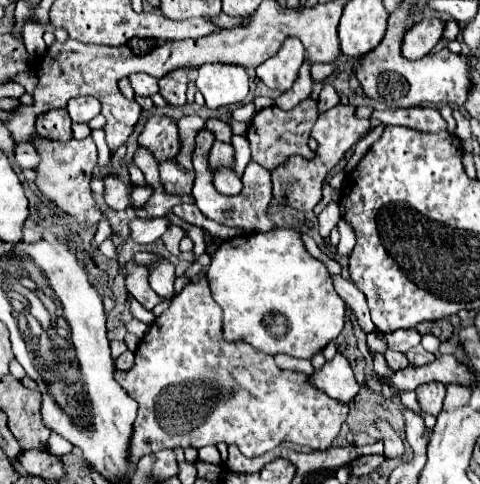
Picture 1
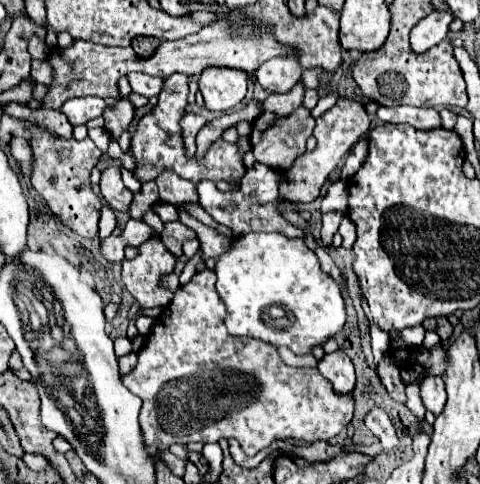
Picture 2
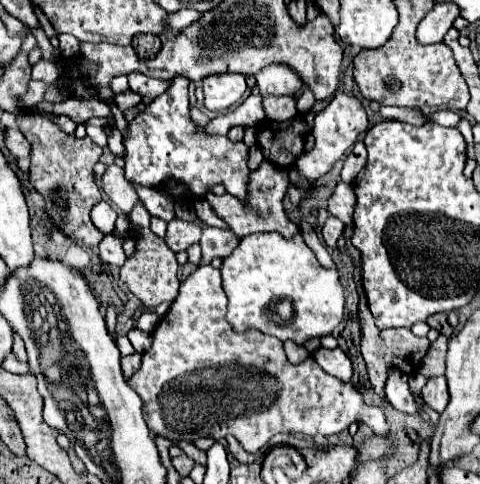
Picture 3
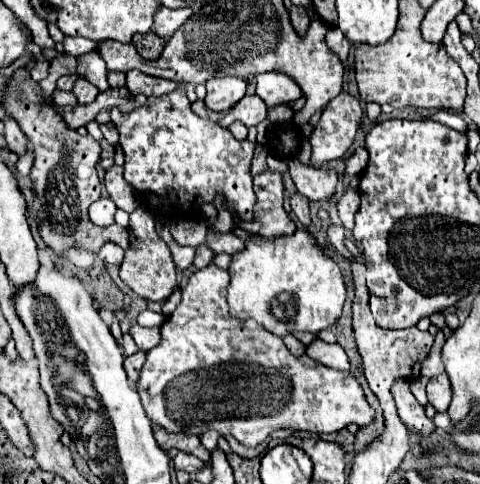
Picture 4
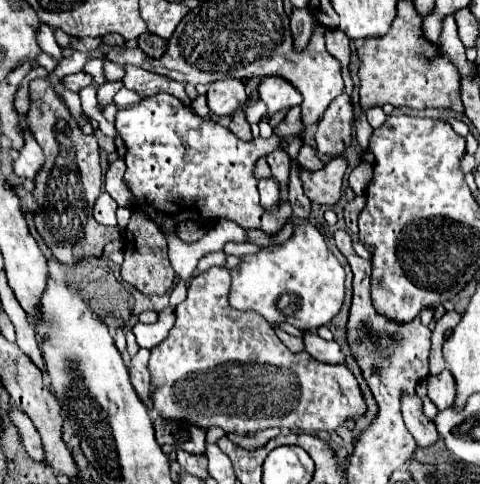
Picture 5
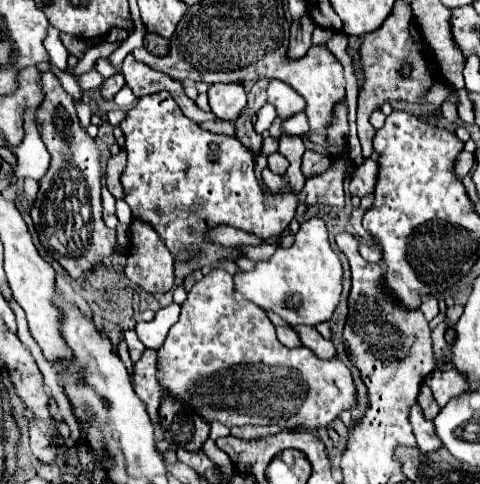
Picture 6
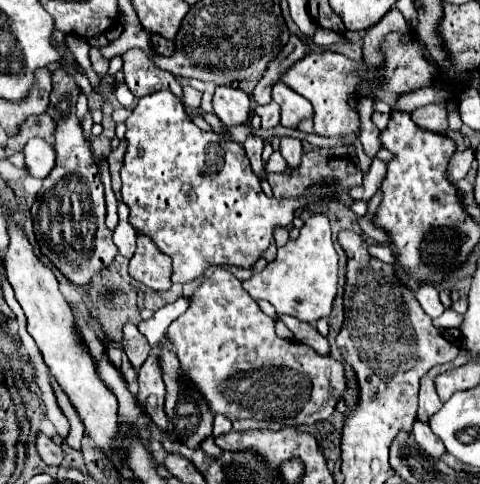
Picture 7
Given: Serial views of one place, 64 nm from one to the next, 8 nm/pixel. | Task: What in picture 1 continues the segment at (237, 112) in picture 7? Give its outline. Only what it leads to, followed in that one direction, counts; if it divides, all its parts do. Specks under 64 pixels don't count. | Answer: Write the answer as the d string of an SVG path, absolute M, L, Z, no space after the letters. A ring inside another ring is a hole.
M204 64L198 68L196 86L208 108L238 104L248 94L246 68L232 64Z

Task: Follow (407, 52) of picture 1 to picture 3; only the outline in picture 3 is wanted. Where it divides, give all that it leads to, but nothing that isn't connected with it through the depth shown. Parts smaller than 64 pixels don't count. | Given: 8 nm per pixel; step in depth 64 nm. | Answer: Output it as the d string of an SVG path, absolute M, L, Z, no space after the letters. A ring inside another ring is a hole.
M438 2L438 4L434 4L434 8L418 24L416 38L422 44L442 42L444 34L448 32L448 28L452 26L452 22L458 16L460 16L460 8L456 8L456 4L452 4L452 2Z

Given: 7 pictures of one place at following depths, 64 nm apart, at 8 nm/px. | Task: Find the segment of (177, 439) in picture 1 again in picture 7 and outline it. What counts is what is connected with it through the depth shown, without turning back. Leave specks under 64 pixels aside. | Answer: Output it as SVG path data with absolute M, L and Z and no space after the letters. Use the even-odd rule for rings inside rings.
M222 266L210 278L206 278L190 298L190 308L168 328L168 338L178 350L182 370L200 388L214 414L226 414L230 420L276 420L288 426L316 424L318 420L330 418L336 400L346 388L342 362L334 360L332 356L320 356L296 340L278 338L272 318L258 308L248 292L244 292L242 282Z

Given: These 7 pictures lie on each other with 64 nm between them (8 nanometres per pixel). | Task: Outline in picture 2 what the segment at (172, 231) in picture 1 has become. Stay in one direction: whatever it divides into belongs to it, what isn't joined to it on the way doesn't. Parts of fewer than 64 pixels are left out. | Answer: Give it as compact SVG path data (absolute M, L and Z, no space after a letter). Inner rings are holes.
M176 220L176 222L168 222L166 224L166 232L162 232L162 238L164 238L166 248L174 256L182 256L182 244L184 244L184 240L196 238L196 232Z

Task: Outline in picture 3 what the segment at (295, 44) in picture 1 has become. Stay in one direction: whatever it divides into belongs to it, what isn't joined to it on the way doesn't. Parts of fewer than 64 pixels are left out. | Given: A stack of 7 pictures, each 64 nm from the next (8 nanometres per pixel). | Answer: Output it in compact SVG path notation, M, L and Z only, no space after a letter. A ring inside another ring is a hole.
M268 66L256 74L256 86L262 98L268 96L296 96L302 90L302 80L286 66Z

